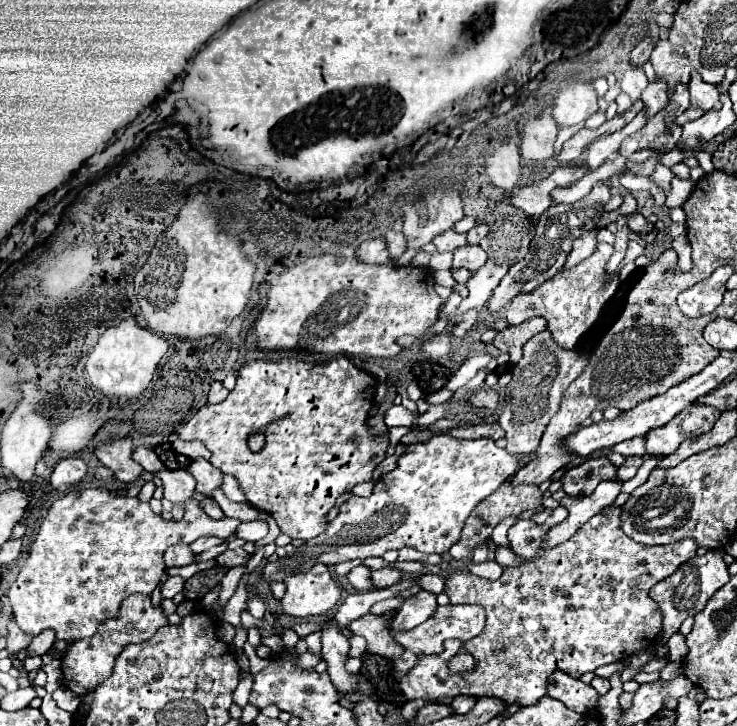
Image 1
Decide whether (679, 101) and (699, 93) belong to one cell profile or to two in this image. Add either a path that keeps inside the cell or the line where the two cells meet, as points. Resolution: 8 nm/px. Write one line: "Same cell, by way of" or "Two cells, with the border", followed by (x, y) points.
Two cells, with the border (681, 127), (679, 127), (676, 124), (676, 118), (689, 108), (690, 95), (687, 86)

